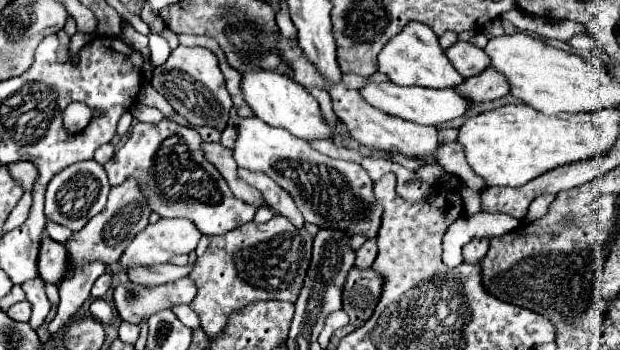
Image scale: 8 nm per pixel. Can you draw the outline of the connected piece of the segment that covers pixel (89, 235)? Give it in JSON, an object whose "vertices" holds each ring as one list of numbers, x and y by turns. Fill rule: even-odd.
{"vertices":[[133,179,125,181,119,187,111,187,105,209,99,215,95,215,93,219,89,219,89,223,81,231,73,233,73,237,69,237,65,241,67,263,69,263,69,271,67,271,65,279,73,277,77,269,81,269,83,265,89,265,93,261,101,261,103,265,117,263,121,253,133,241,133,237,147,227,149,215,151,215,151,209,147,207,147,201,139,193,139,187,137,187,137,183]]}

